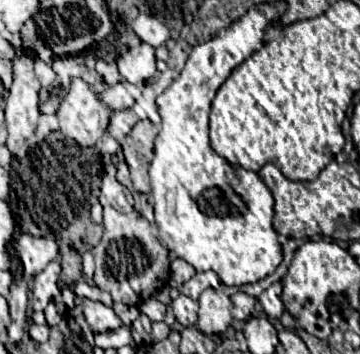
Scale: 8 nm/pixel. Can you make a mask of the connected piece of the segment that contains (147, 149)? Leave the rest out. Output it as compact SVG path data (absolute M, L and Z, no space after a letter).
M141 120L133 126L131 134L127 134L123 142L123 152L131 170L133 186L137 192L143 192L143 194L151 194L147 170L153 160L153 140L157 132L159 130L155 130L155 126L149 120Z

